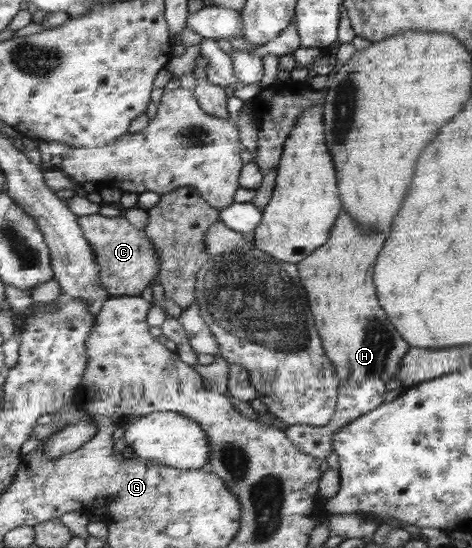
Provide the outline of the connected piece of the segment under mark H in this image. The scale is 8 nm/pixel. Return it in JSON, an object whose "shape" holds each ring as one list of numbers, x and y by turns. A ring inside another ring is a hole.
{"shape":[[343,208,340,221,332,225,327,243,297,263,300,285,307,295,315,328,337,379,393,377,410,346,392,329,374,295,372,267,384,237,362,237,356,223,342,211]]}

